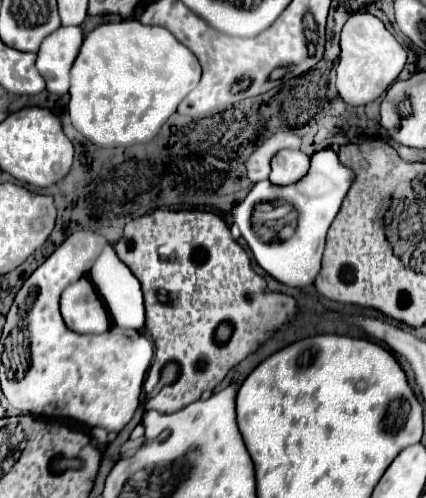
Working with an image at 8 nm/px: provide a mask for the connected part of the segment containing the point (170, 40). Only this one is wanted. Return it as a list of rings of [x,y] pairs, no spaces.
[[[124,20],[92,30],[70,74],[68,112],[72,126],[100,148],[118,148],[146,144],[160,132],[162,124],[200,82],[200,64],[168,30]]]

